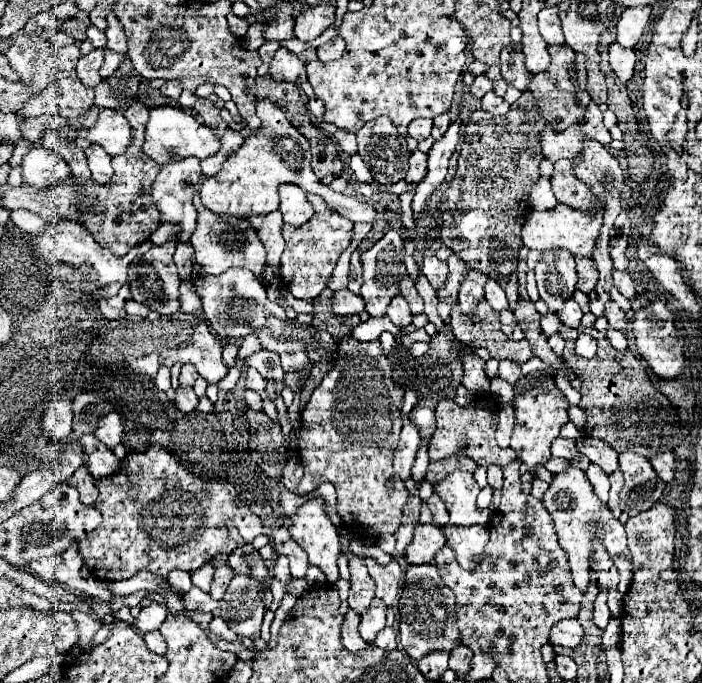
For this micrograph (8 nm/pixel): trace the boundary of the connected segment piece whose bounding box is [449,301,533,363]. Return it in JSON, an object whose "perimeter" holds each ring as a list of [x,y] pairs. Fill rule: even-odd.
{"perimeter":[[[481,301],[471,317],[463,315],[461,309],[455,305],[455,309],[451,311],[449,325],[455,333],[455,339],[469,347],[487,347],[489,353],[495,355],[495,359],[507,357],[523,363],[533,357],[531,345],[525,339],[511,341],[505,337],[499,325],[499,313],[487,301]]]}

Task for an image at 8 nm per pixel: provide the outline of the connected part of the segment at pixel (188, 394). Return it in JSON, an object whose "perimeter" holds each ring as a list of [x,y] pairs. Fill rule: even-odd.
{"perimeter":[[[177,389],[177,399],[175,399],[177,407],[185,413],[189,411],[195,411],[197,403],[199,403],[199,398],[195,394],[193,389]]]}

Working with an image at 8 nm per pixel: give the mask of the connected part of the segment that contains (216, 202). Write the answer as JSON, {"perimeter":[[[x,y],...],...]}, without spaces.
{"perimeter":[[[267,99],[255,101],[257,117],[261,119],[259,129],[251,129],[251,133],[245,137],[245,143],[241,149],[231,153],[227,161],[221,165],[219,173],[207,177],[199,185],[201,201],[207,209],[215,213],[227,213],[237,217],[251,217],[259,213],[269,213],[277,209],[277,187],[281,183],[295,183],[303,191],[317,193],[325,199],[331,209],[335,209],[339,215],[347,217],[349,221],[367,221],[373,223],[377,217],[377,211],[371,203],[363,203],[357,197],[347,197],[343,193],[335,193],[331,185],[325,185],[317,179],[317,175],[311,169],[311,151],[309,141],[289,123],[285,113]]]}

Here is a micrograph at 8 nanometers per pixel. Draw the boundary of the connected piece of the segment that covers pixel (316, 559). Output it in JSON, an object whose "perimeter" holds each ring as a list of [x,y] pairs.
{"perimeter":[[[317,497],[301,505],[293,515],[289,531],[309,555],[309,563],[317,565],[329,583],[335,583],[339,579],[337,559],[341,555],[341,537],[325,511],[325,501]]]}

